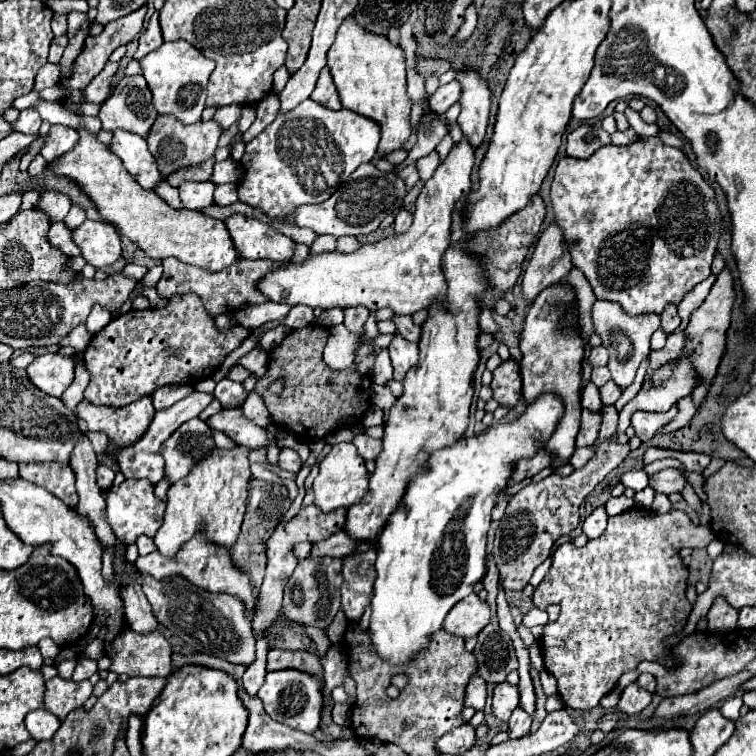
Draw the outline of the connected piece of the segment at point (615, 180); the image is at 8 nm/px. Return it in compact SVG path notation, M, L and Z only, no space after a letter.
M638 138L636 142L628 144L628 146L602 146L598 152L594 152L590 158L586 160L578 160L578 158L562 158L556 166L556 176L552 182L552 192L550 192L552 204L554 204L554 214L556 214L556 222L562 226L564 230L564 238L568 244L568 250L572 254L572 264L588 278L594 294L598 300L610 300L610 302L618 302L622 306L622 310L630 316L640 316L640 314L662 314L662 310L668 304L680 304L682 298L702 280L706 280L710 276L710 266L716 254L716 246L718 246L718 236L720 236L720 216L718 216L718 204L716 204L716 196L714 196L714 188L704 180L704 176L692 168L690 160L686 158L686 154L678 148L666 146L660 138Z

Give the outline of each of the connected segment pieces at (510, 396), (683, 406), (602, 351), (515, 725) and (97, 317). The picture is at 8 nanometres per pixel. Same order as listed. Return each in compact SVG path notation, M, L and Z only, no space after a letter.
M514 360L502 362L494 372L492 372L492 384L494 400L502 406L514 408L522 394L522 378L520 378L520 366Z
M690 396L682 398L682 400L678 402L678 414L676 414L662 430L658 430L656 434L670 434L670 432L676 432L678 428L684 428L684 426L694 418L696 412L698 412L696 402L694 402Z
M596 346L592 348L592 354L590 354L590 364L596 368L596 366L606 366L608 362L608 352L604 346Z
M516 708L512 718L508 720L508 736L510 738L522 738L526 734L530 734L530 726L532 726L532 718L522 710L522 708Z
M95 305L86 320L86 328L92 335L99 332L112 320L112 314L109 310Z

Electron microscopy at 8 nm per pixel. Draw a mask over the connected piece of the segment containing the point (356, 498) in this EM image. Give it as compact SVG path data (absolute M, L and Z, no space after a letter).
M336 444L328 452L328 456L322 460L320 472L314 478L314 486L312 486L316 494L314 504L318 504L324 512L330 512L336 508L350 508L352 504L360 502L364 494L368 492L368 480L370 480L370 474L364 466L362 456L354 448L354 444Z

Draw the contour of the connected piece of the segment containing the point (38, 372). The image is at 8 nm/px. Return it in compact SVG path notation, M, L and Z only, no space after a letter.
M48 352L36 356L26 372L42 392L60 398L74 380L74 358L62 356L58 352Z

